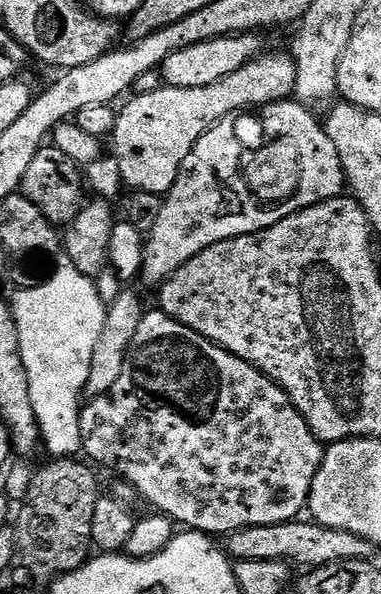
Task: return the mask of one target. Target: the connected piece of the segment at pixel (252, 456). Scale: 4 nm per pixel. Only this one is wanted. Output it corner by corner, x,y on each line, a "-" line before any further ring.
150,309
145,312
145,319
136,331
135,339
131,342
126,355
120,379
109,394
89,400
81,408
76,435
77,438
82,438
87,460
95,459
90,461
99,468
107,467
108,470
115,471
120,478
127,479
154,506
151,508
155,512
167,515
183,528
201,531
202,534
211,537
225,537
233,531
239,531
241,527
280,525
297,520
301,516
298,514
301,511
303,514
307,510
312,481
320,469
324,454
324,444
314,436
312,429
279,383
273,383
263,371
256,369
248,361
228,353
228,349
213,343
208,337
188,329
188,325
180,325
180,321
169,319
161,309

